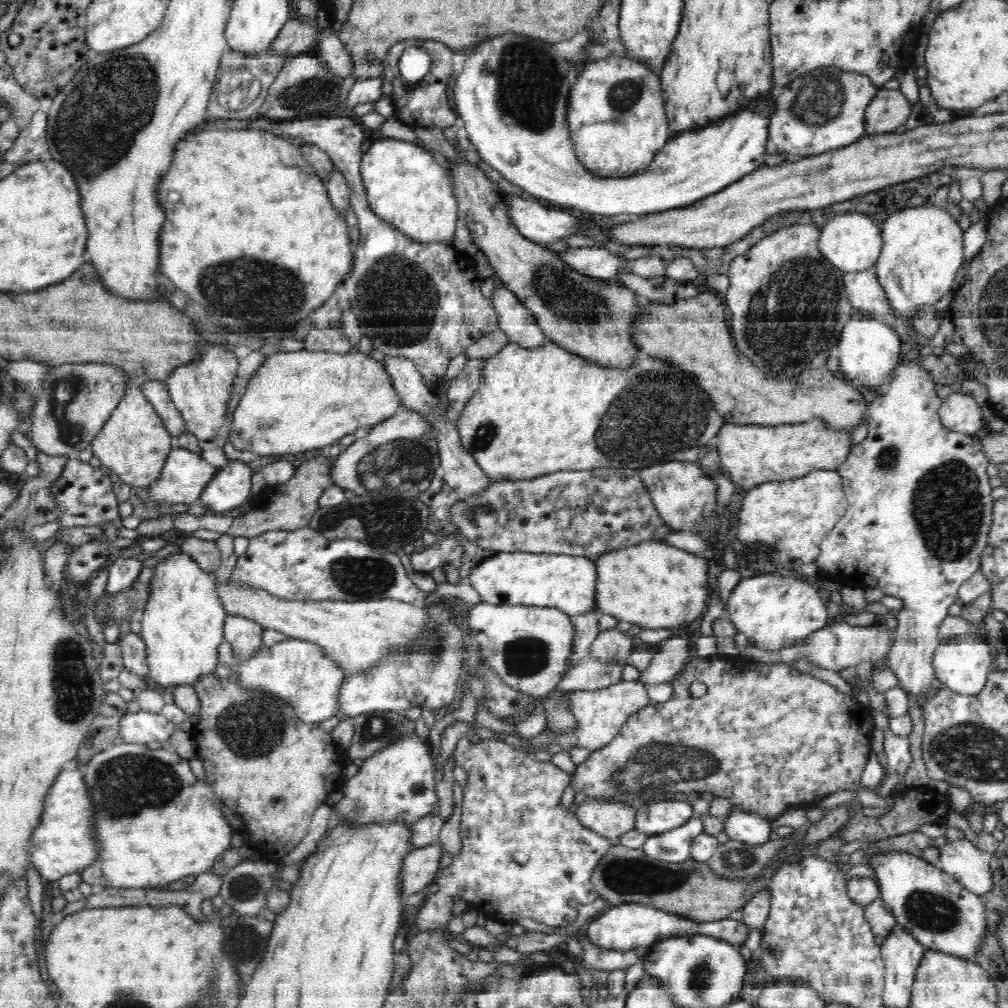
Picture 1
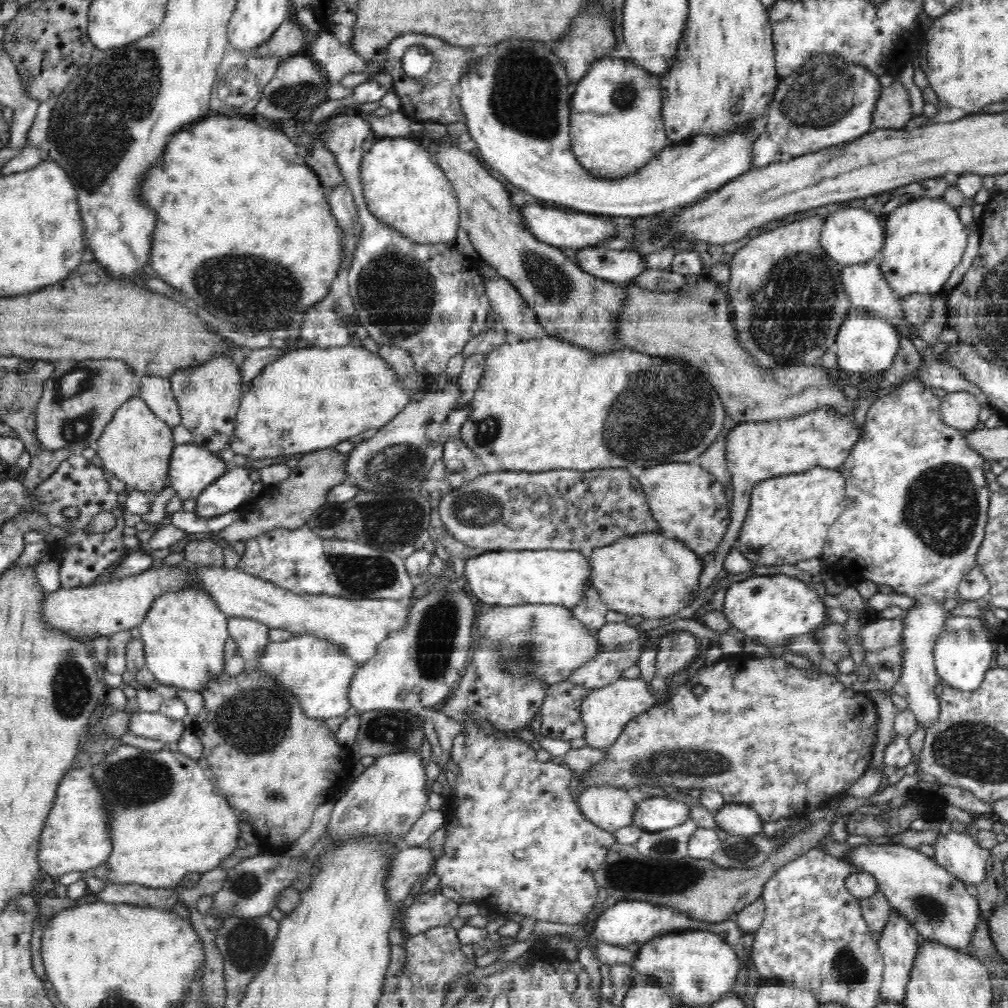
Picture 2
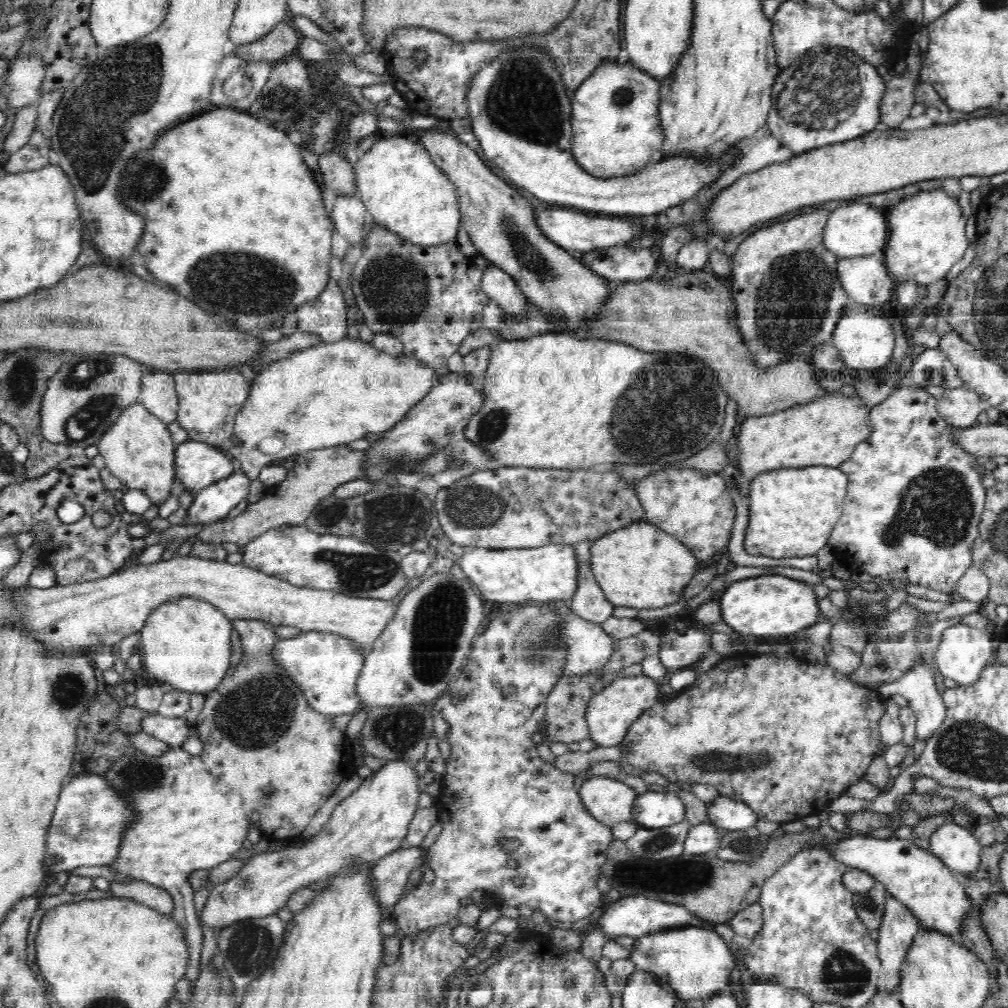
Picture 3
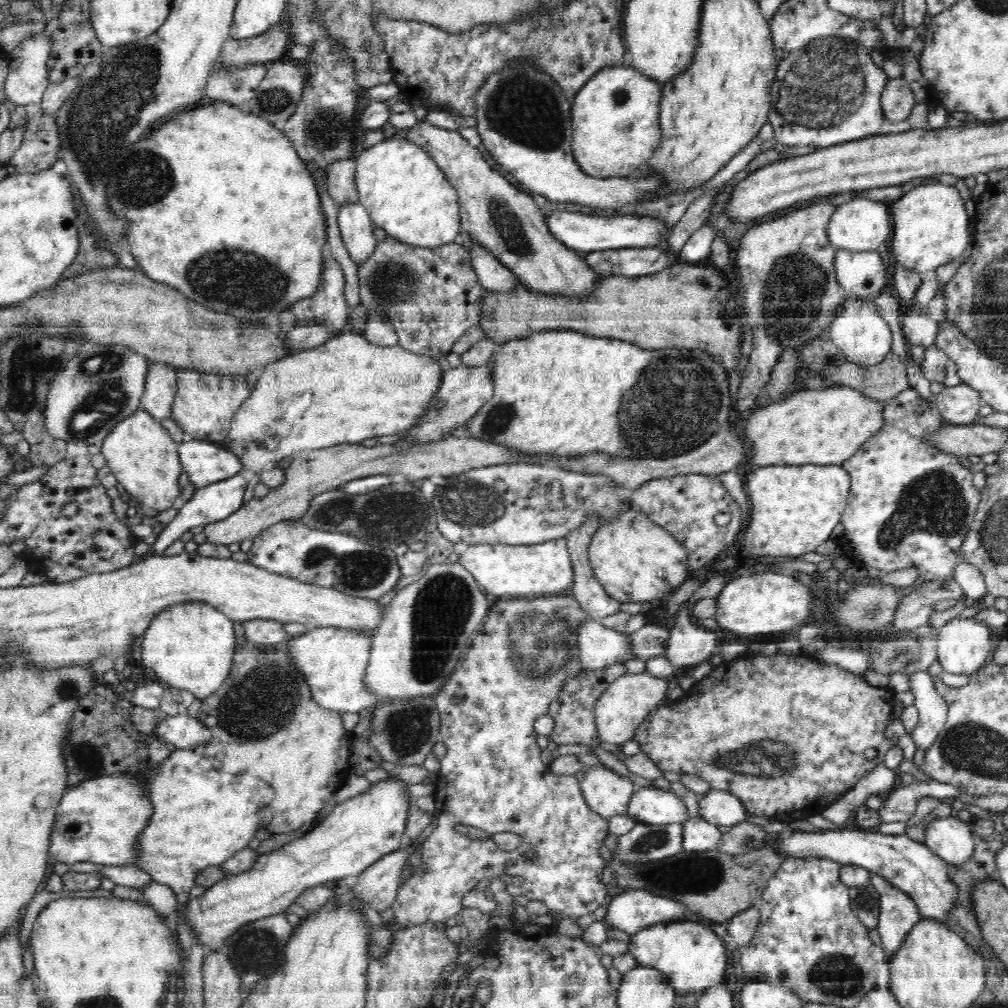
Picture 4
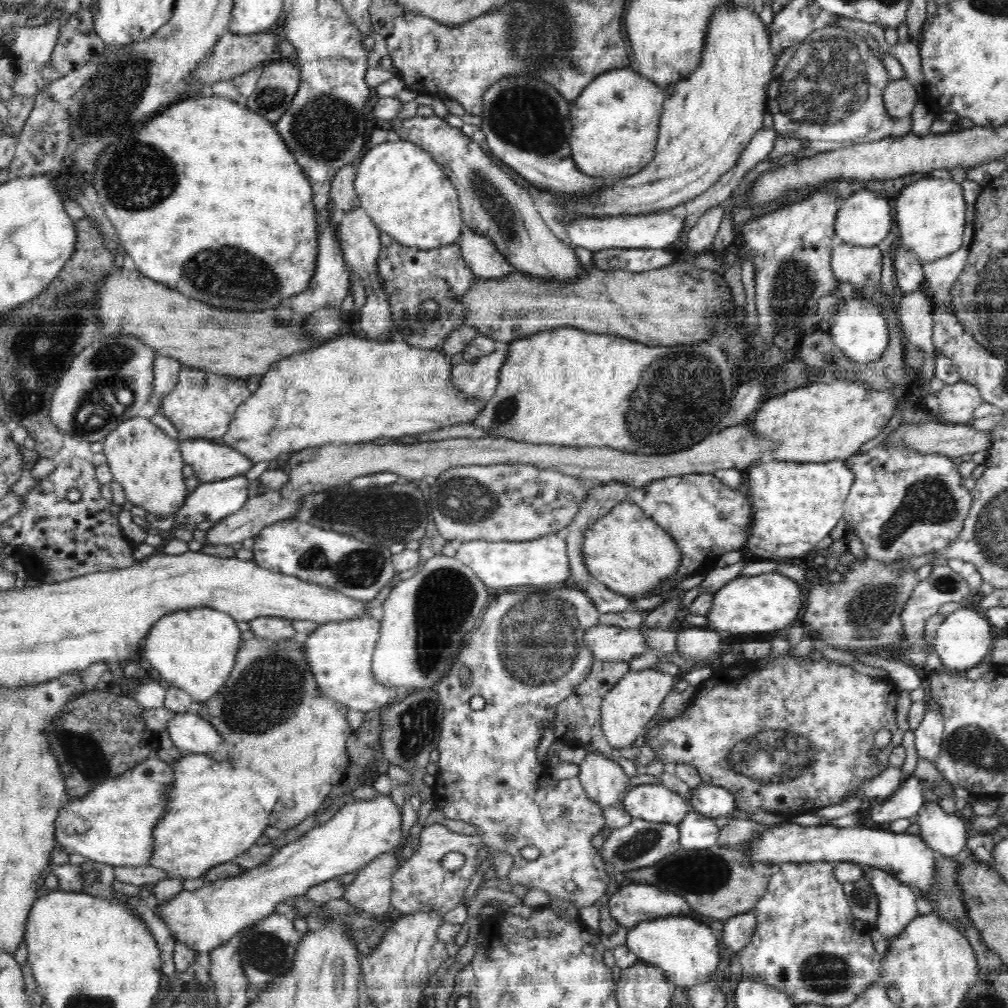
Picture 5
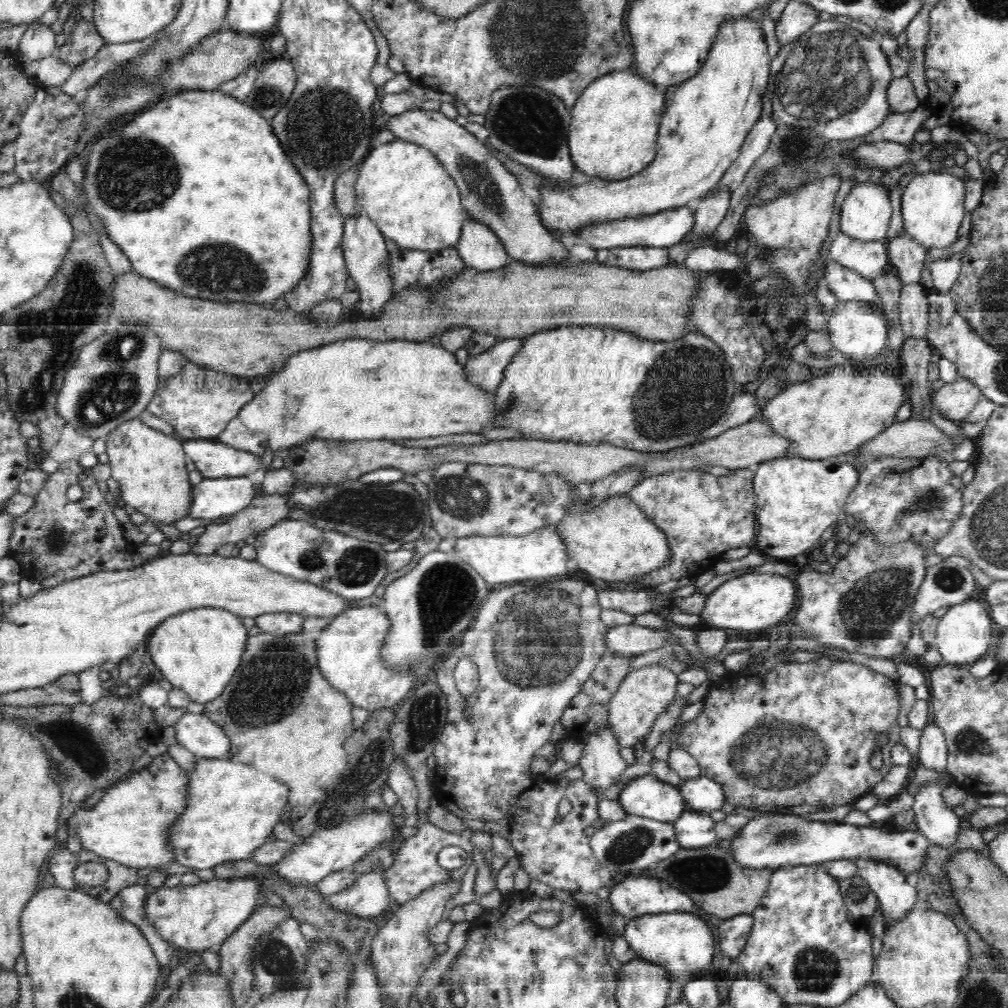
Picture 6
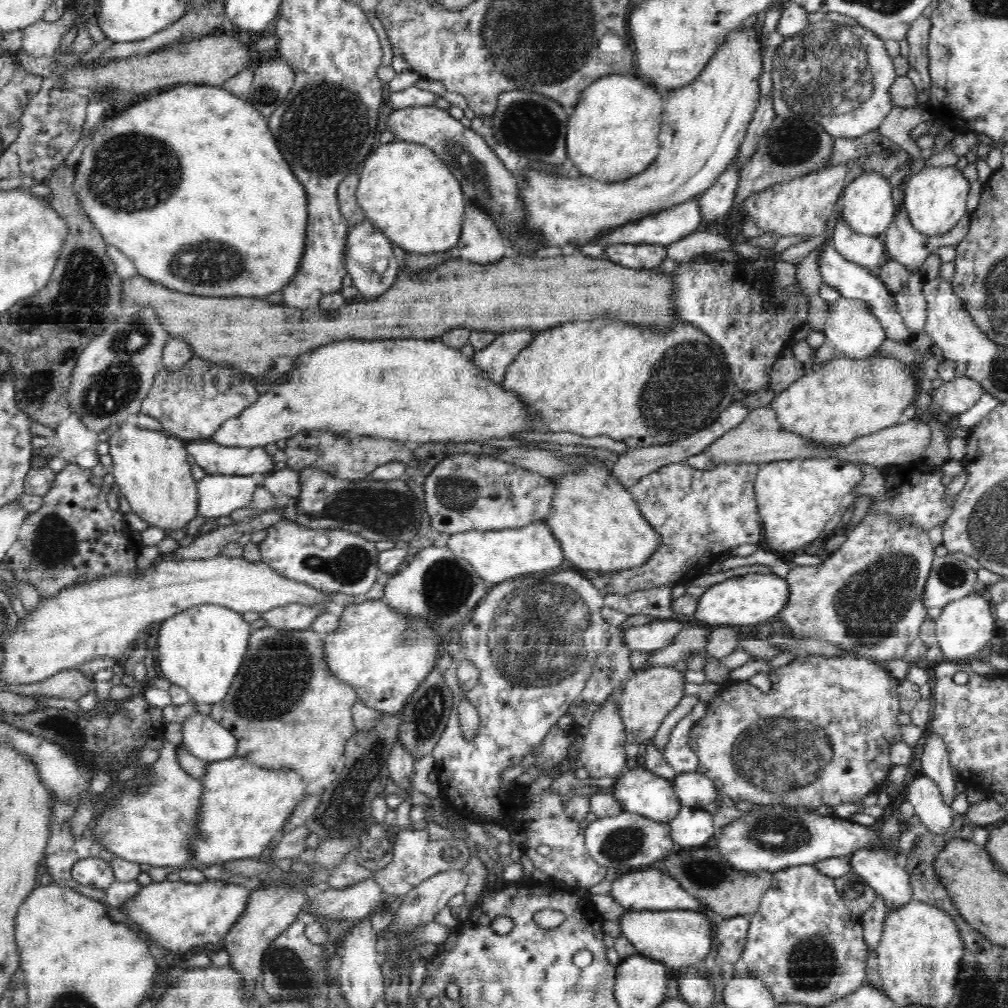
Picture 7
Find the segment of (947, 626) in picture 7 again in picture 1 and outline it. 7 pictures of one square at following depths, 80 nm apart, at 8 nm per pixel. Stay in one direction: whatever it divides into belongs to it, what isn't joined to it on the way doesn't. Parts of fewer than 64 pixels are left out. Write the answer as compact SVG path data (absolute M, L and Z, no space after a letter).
M971 634L966 636L952 637L940 643L933 657L933 668L935 669L936 681L954 693L966 696L977 696L987 684L987 679L994 667L995 653L991 646L974 640Z

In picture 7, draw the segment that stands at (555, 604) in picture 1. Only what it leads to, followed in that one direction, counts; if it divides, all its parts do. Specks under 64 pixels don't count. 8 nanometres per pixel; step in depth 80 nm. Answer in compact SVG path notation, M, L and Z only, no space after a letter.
M544 521L513 528L469 529L468 532L456 532L450 535L447 544L456 556L467 560L476 569L488 588L510 578L560 568L564 562L564 551L552 534L552 527Z

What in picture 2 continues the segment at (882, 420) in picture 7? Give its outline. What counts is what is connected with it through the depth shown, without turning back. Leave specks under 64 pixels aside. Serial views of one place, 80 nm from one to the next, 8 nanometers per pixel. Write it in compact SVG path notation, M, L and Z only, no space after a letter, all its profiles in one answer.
M822 408L800 416L781 417L780 420L737 423L728 431L725 436L725 461L731 474L733 488L731 522L724 533L722 543L716 547L716 552L713 552L713 557L704 561L698 586L701 592L713 583L723 569L730 548L737 544L741 526L750 506L752 488L756 482L816 467L837 469L848 458L852 447L861 439L863 429L856 427L853 414L843 415L839 410Z

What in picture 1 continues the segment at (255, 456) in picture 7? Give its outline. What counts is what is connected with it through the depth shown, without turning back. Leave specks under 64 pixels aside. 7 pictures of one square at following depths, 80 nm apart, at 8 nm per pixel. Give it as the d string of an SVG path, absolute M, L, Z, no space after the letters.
M174 448L168 455L167 462L163 466L163 472L154 486L148 487L150 500L157 504L157 509L168 505L188 505L197 501L203 490L206 488L220 468L210 465L201 454L194 454L185 448Z

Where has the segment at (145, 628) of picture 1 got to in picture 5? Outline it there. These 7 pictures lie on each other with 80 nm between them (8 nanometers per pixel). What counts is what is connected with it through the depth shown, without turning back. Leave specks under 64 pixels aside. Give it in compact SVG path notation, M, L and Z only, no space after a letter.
M190 608L160 619L142 642L141 655L170 685L203 703L216 695L232 675L242 646L244 629L234 617L212 608Z

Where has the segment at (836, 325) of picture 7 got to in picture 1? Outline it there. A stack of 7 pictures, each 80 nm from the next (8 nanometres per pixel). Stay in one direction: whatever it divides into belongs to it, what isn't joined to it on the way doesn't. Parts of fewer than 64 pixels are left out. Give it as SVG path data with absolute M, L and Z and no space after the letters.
M871 317L850 318L841 329L840 340L835 353L840 361L840 369L848 380L857 387L880 383L888 379L898 365L902 340L889 324Z

